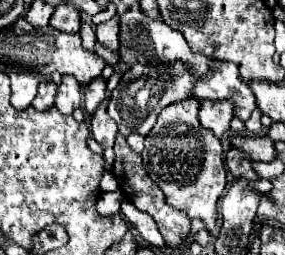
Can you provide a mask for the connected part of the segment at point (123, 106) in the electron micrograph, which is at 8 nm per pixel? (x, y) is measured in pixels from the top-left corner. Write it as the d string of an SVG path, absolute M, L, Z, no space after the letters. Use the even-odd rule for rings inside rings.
M174 62L174 66L134 64L134 68L126 70L120 84L112 90L108 116L118 124L118 130L124 136L130 136L132 132L146 136L156 124L162 108L174 102L182 102L186 98L194 98L194 94L190 94L190 86L194 86L194 78L190 78L190 70L186 70L182 62Z

